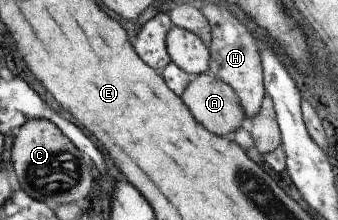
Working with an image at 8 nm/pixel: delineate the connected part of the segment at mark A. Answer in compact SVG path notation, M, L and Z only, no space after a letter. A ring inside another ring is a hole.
M211 73L194 76L187 84L181 99L196 120L215 135L231 137L236 130L247 125L246 113L235 90L226 81Z

